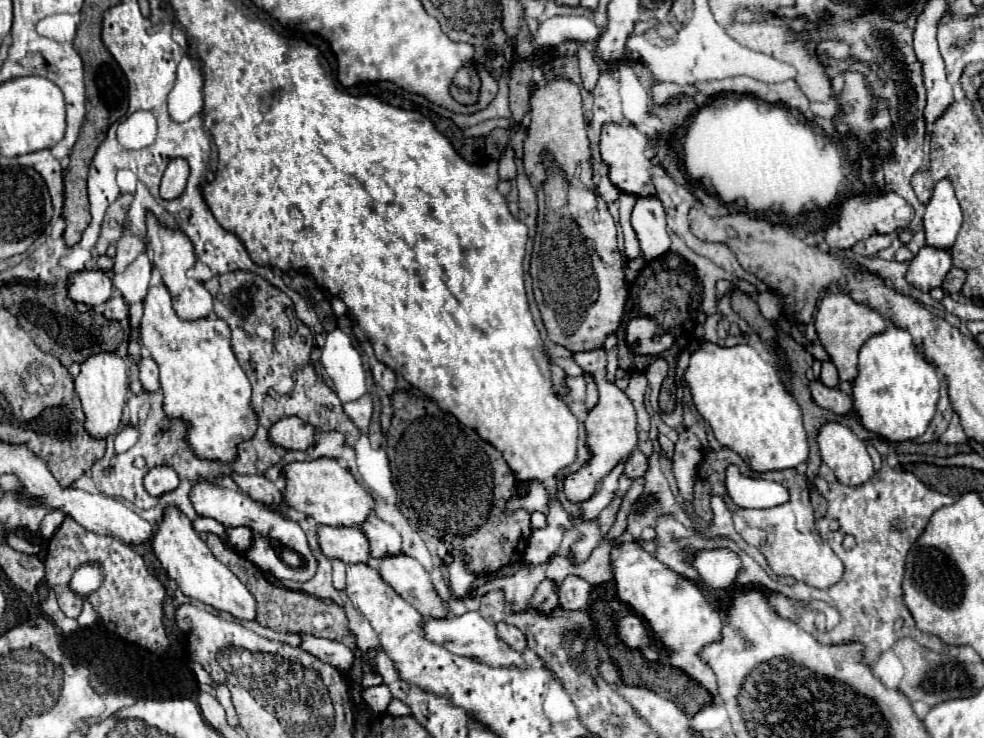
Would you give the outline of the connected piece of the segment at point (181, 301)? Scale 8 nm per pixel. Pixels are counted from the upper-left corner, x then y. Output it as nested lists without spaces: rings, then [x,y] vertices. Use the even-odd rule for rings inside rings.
[[[150,211],[146,213],[146,227],[148,227],[150,247],[154,251],[154,265],[162,273],[162,281],[164,281],[164,285],[168,287],[168,291],[172,295],[172,303],[174,303],[176,313],[182,319],[208,317],[212,313],[212,295],[206,291],[204,283],[200,283],[198,279],[190,279],[186,275],[188,269],[192,269],[194,263],[198,261],[194,245],[190,243],[190,239],[180,229],[172,229],[172,227],[166,227],[164,223],[160,223]]]

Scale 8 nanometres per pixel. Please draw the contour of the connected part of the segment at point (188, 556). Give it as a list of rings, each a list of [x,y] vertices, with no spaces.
[[[172,505],[164,511],[162,521],[158,523],[150,543],[164,571],[172,581],[176,581],[176,585],[184,591],[186,597],[198,599],[218,611],[228,611],[238,619],[256,619],[256,601],[252,599],[248,589],[238,581],[238,577],[226,565],[222,565],[212,555],[208,545],[194,531],[192,521],[178,507]]]

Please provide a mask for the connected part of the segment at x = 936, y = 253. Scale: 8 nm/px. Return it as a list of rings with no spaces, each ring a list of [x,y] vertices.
[[[922,247],[918,255],[910,261],[906,279],[916,289],[928,293],[934,287],[940,287],[946,273],[952,269],[952,253],[950,249],[936,249],[936,247]]]

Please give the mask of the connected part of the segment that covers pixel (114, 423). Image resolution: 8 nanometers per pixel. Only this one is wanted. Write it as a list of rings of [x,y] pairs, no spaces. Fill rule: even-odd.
[[[94,353],[82,363],[82,371],[74,379],[74,385],[86,413],[86,431],[96,439],[116,433],[128,395],[128,363],[116,353]]]

